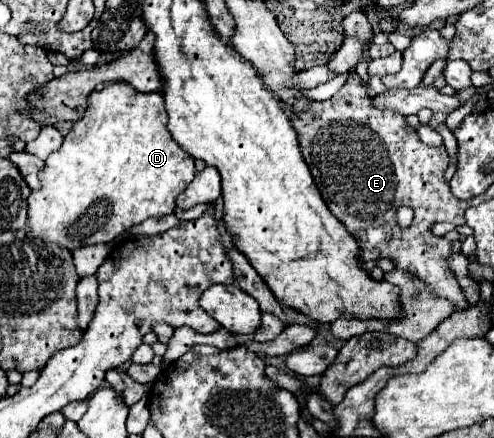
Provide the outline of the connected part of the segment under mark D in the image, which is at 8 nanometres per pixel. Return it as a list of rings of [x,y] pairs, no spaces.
[[[108,83],[102,91],[92,91],[84,115],[72,123],[60,149],[46,159],[38,173],[42,187],[28,197],[26,231],[74,251],[84,245],[110,243],[114,237],[126,233],[148,217],[164,217],[172,213],[176,197],[194,179],[196,169],[194,159],[168,133],[166,121],[168,115],[160,91],[140,93],[128,83]]]

